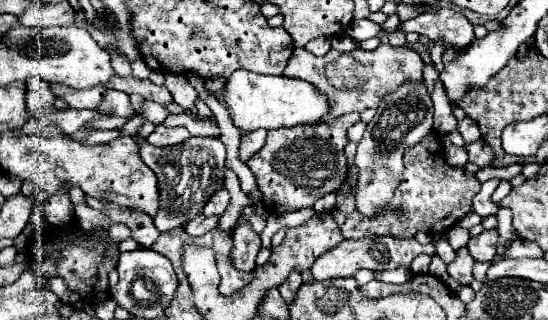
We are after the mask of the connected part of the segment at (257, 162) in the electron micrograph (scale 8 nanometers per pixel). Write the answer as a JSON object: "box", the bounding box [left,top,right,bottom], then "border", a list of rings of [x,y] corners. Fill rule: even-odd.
{"box":[247,114,359,214],"border":[[[345,114],[321,124],[305,124],[295,128],[277,128],[267,136],[265,146],[247,160],[257,178],[263,206],[269,214],[285,214],[305,206],[313,206],[321,196],[339,190],[347,178],[347,158],[343,154],[347,130],[359,120],[359,114]]]}

